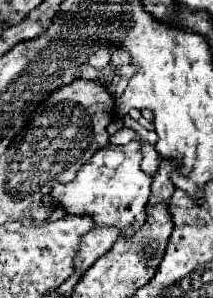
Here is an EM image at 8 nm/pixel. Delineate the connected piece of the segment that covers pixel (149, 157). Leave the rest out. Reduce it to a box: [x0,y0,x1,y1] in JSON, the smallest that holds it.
[141,141,159,177]

